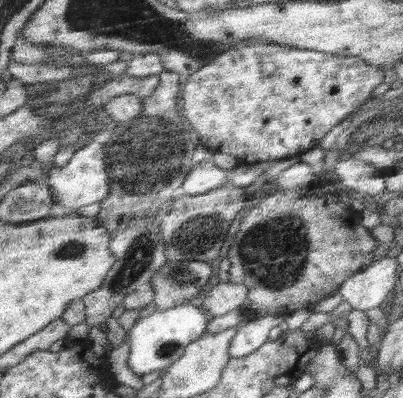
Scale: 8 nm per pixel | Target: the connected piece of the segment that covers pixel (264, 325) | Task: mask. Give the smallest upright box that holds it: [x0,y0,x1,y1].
[228,315,285,358]

